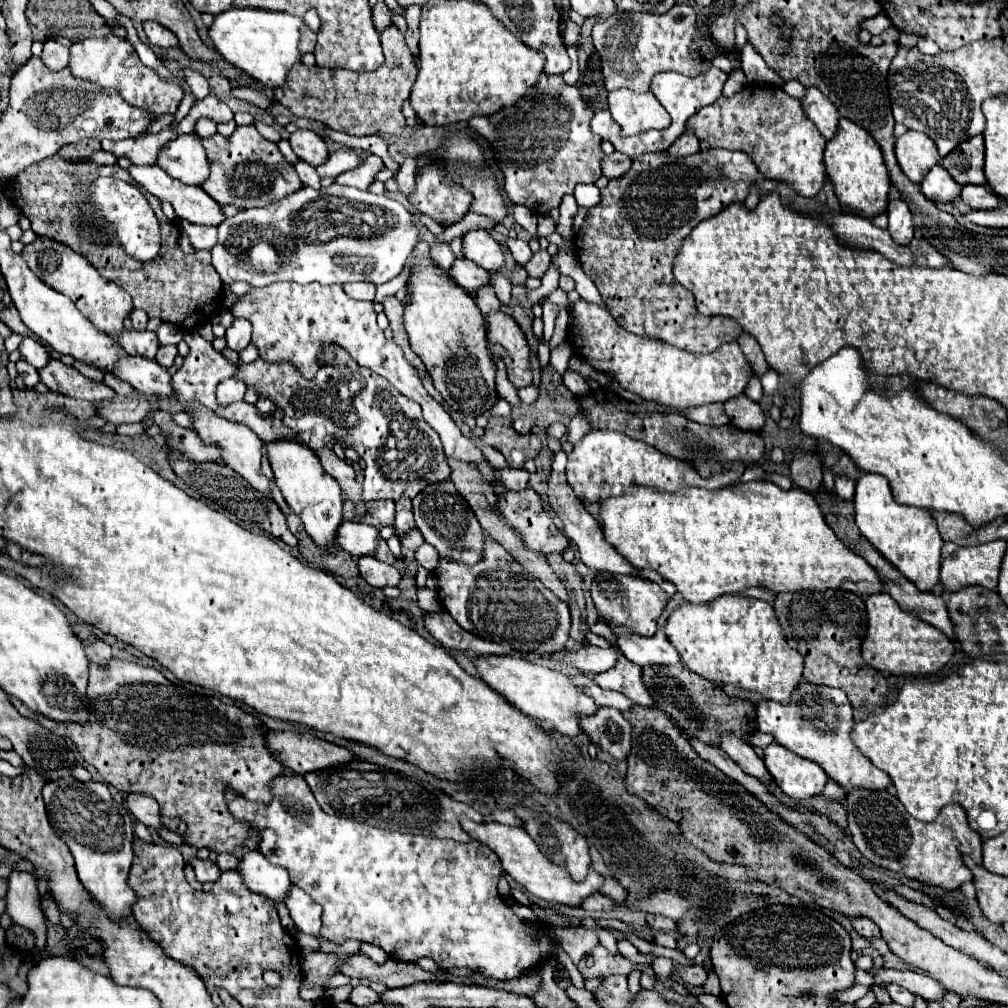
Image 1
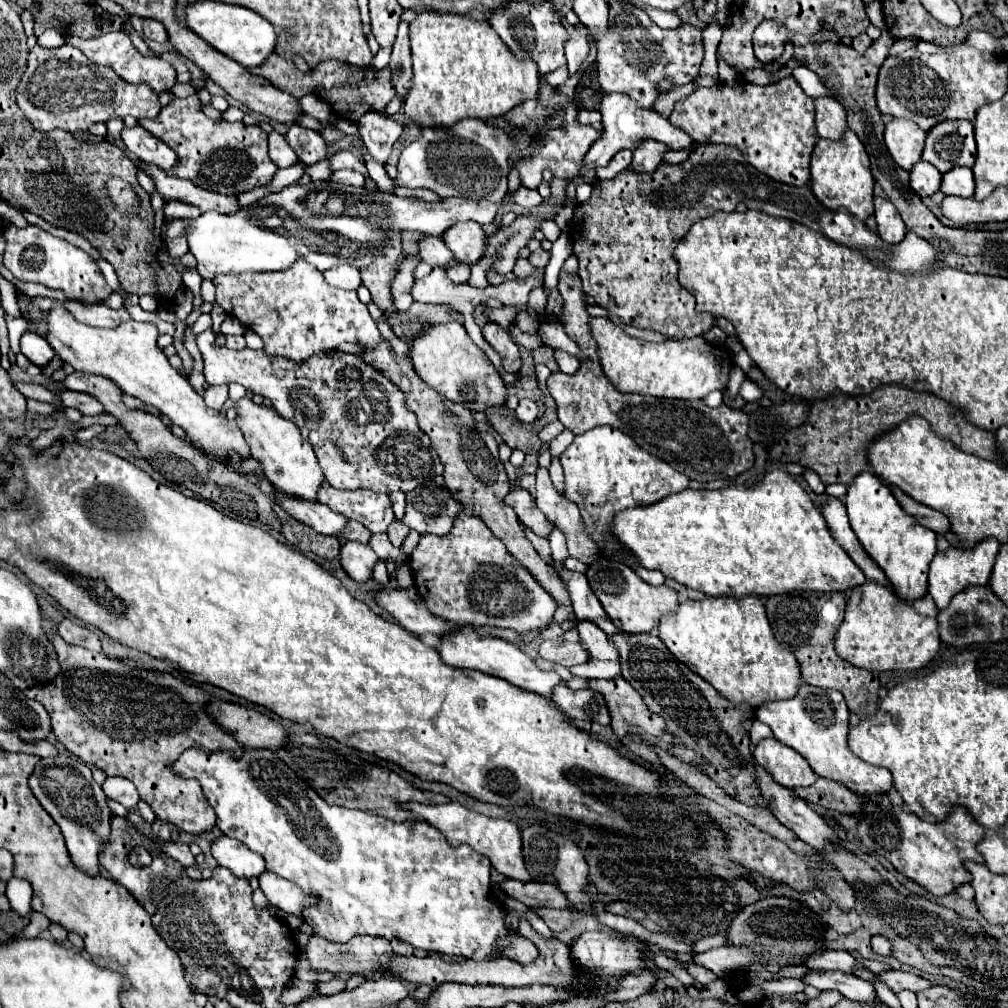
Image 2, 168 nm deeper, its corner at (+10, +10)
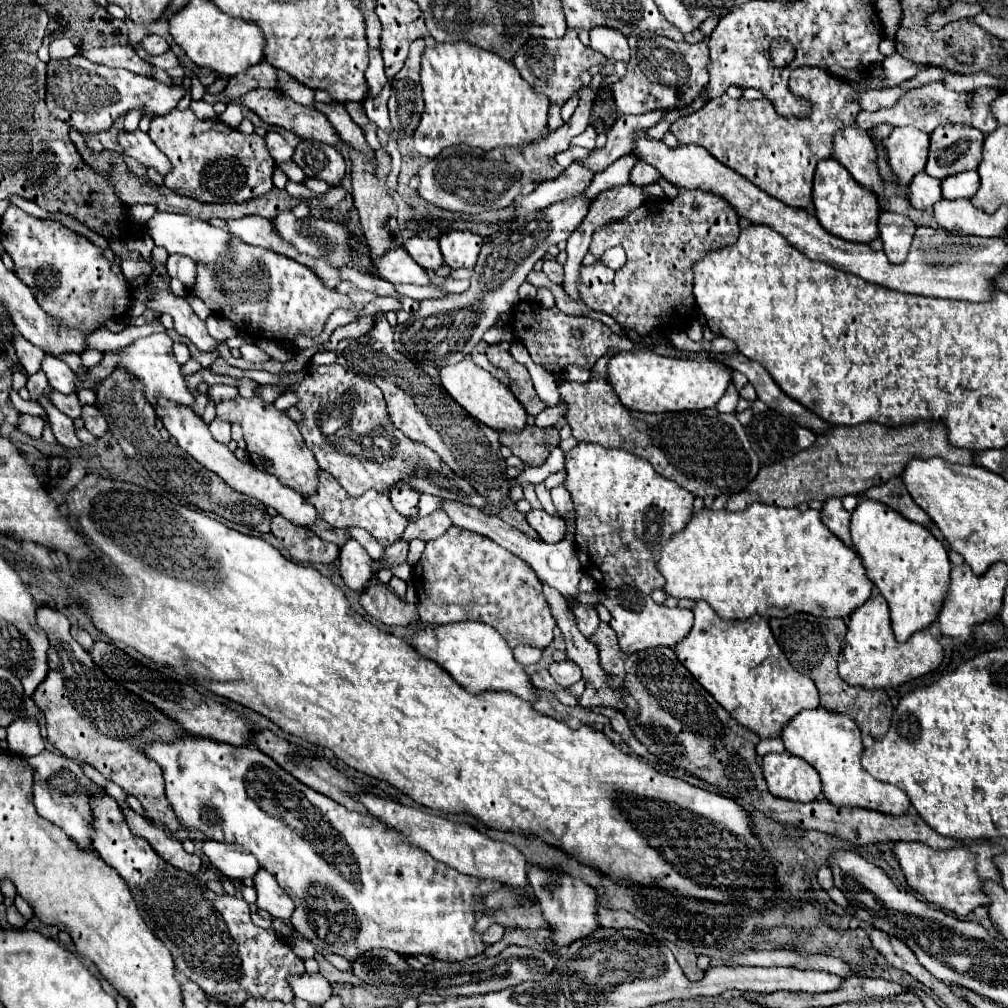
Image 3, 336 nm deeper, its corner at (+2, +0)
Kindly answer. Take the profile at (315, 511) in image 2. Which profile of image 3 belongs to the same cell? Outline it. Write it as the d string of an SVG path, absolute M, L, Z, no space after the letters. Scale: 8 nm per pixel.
M156 398L156 418L162 420L164 428L170 432L172 438L178 440L178 446L182 450L186 450L196 462L200 462L202 466L206 466L210 472L218 474L228 486L232 486L234 490L252 496L256 500L260 500L264 506L272 506L276 508L276 512L280 516L284 516L286 520L300 524L300 526L308 526L312 522L318 520L318 514L314 510L314 506L310 506L300 494L296 494L294 490L288 490L286 486L280 484L280 480L268 472L260 472L256 466L252 466L250 462L240 462L230 450L228 446L216 442L208 430L208 426L202 422L202 418L198 418L188 406L180 406L176 402L168 402L164 398Z

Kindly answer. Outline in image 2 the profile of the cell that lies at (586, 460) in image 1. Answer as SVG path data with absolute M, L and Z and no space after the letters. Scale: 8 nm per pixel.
M596 426L584 434L578 434L562 452L560 462L564 468L564 496L578 504L586 528L600 550L604 550L600 540L602 532L610 532L614 512L628 506L652 504L662 496L688 488L690 484L688 476L676 472L668 462L652 456L628 434L612 426Z

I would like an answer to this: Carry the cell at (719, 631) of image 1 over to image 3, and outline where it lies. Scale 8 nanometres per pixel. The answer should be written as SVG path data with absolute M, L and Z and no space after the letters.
M696 600L692 612L696 618L694 628L688 638L676 644L674 652L714 700L744 728L760 738L778 738L792 716L820 706L816 684L792 670L762 616L752 616L744 622L722 620L704 600Z

